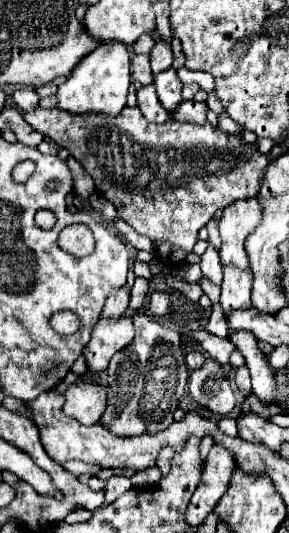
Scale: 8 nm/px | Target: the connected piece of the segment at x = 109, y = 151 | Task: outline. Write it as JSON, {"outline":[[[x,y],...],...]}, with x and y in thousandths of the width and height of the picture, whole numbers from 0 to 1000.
{"outline":[[[433,199],[405,218],[239,214],[197,203],[128,203],[114,210],[87,210],[87,225],[121,244],[156,251],[163,263],[239,281],[239,289],[287,308],[287,315],[329,338],[336,360],[356,364],[405,390],[412,409],[426,409],[460,432],[529,454],[536,480],[571,503],[626,503],[640,495],[633,488],[689,450],[689,432],[730,413],[744,394],[765,394],[834,371],[875,371],[896,360],[896,345],[938,304],[924,289],[903,289],[882,270],[855,270],[827,251],[785,251],[765,240],[730,236],[723,229],[696,236],[606,225],[585,225],[571,233],[522,233],[495,221],[474,199]]]}

